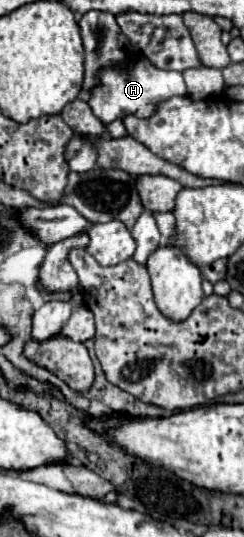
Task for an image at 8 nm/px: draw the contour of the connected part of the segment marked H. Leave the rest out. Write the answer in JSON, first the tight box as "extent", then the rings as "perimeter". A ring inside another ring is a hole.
{"extent":[89,58,185,122],"perimeter":[[[137,58],[135,64],[129,70],[101,70],[99,74],[101,86],[91,92],[89,106],[93,114],[101,122],[111,122],[111,120],[121,120],[127,114],[135,114],[137,118],[147,118],[155,112],[157,104],[173,98],[173,96],[185,96],[185,82],[181,72],[171,72],[171,70],[159,70],[147,58]]]}

